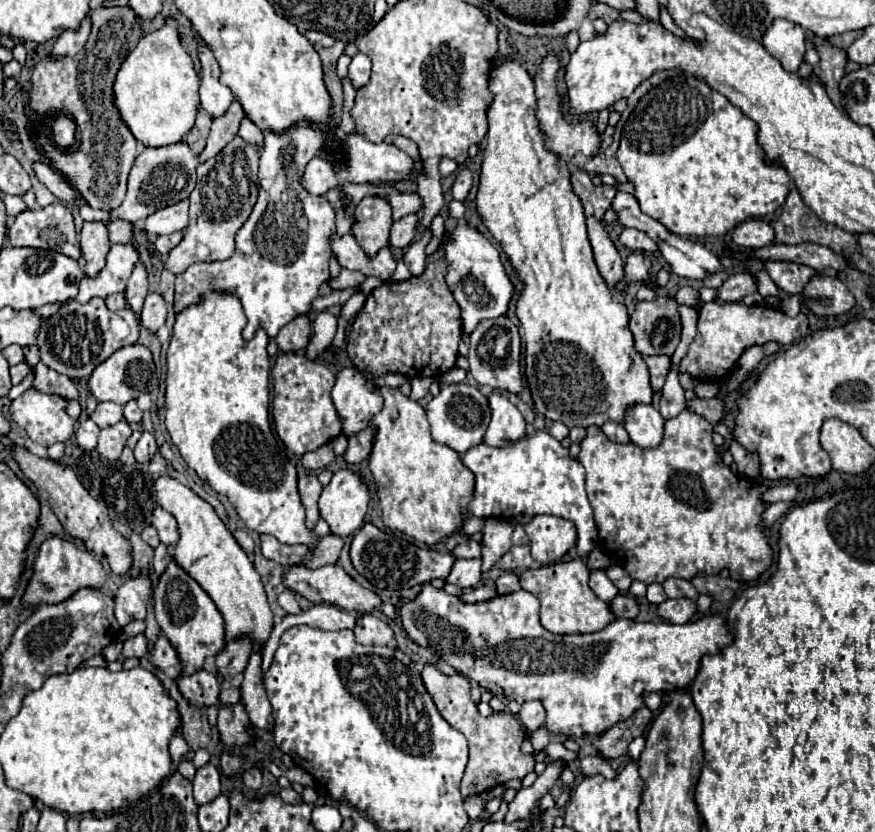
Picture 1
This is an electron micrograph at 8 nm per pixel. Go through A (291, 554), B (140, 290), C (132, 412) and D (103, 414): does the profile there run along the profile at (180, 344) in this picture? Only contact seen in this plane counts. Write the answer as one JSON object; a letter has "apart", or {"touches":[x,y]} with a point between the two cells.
{"A":{"touches":[284,542]},"B":"apart","C":"apart","D":"apart"}

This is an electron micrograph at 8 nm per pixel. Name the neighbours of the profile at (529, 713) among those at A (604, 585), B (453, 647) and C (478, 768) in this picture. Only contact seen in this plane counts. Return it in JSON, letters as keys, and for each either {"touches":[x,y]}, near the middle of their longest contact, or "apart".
{"A":"apart","B":{"touches":[542,705]},"C":{"touches":[520,722]}}

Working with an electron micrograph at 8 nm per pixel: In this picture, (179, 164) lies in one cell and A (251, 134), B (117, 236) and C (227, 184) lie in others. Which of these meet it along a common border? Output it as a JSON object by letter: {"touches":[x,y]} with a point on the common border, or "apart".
{"A":"apart","B":{"touches":[122,220]},"C":{"touches":[195,180]}}

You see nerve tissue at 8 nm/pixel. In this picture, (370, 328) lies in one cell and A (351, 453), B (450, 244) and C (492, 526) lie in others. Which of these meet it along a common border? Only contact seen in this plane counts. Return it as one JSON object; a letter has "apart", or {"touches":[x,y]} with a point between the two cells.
{"A":"apart","B":{"touches":[453,298]},"C":"apart"}

